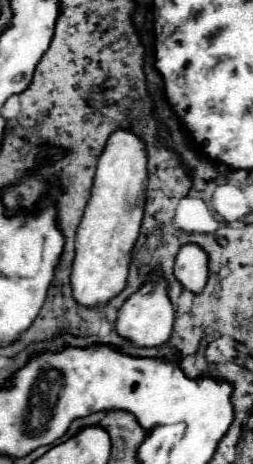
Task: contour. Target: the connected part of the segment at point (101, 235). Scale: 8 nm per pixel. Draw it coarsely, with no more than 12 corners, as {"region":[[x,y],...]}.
{"region":[[115,129],[77,229],[73,297],[127,281],[147,191],[145,141]]}

